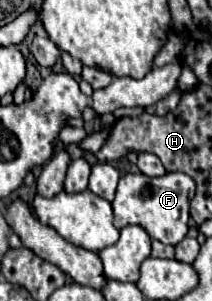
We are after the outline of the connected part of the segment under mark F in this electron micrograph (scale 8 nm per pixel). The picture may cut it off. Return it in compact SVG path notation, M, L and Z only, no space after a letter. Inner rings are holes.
M125 173L119 179L119 187L113 199L115 227L141 225L151 239L165 245L177 245L187 235L189 221L189 195L195 193L195 183L185 173L165 173L161 177L147 177L143 173Z

